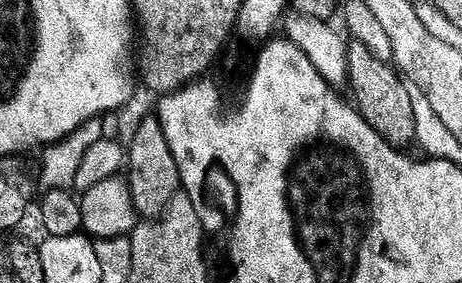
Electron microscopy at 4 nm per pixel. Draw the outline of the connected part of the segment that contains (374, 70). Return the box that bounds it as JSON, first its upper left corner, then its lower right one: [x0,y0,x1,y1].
[347,42,417,149]

